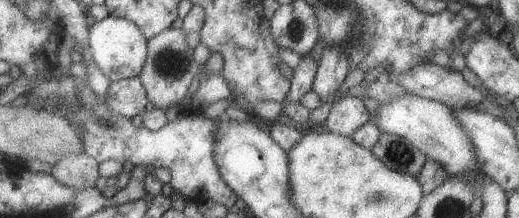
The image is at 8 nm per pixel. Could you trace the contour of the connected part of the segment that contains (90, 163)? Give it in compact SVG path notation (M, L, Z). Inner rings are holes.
M88 153L65 156L53 167L52 174L62 184L80 190L96 188L94 184L102 176L101 164Z

